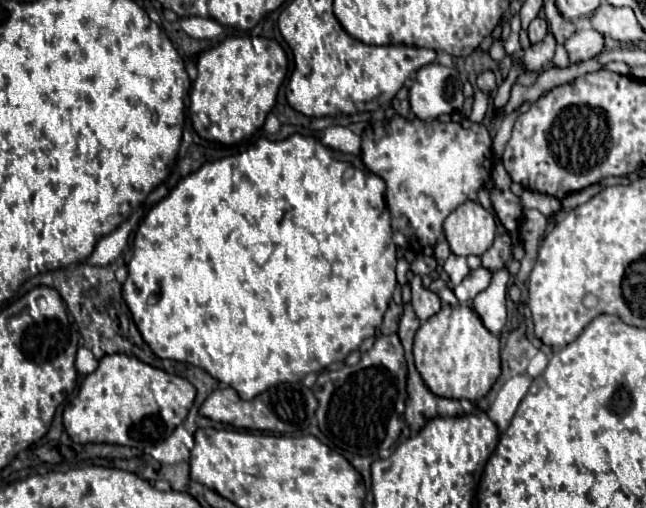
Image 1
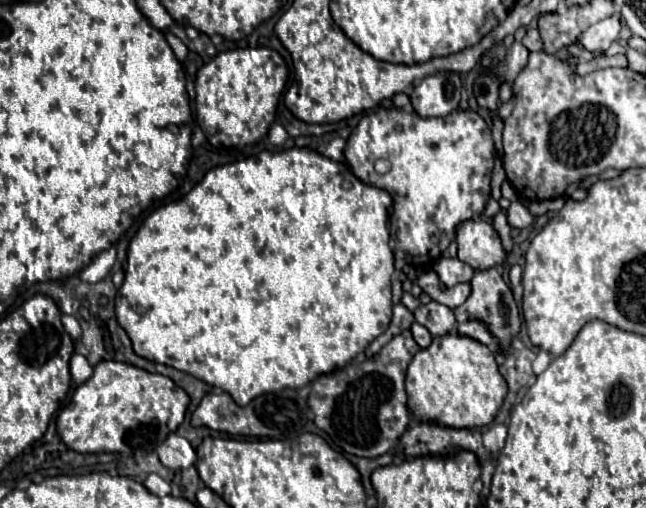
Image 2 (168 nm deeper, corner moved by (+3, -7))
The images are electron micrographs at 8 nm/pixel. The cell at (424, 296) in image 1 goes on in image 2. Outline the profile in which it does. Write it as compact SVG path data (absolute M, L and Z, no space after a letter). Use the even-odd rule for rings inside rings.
M430 300L428 304L418 306L414 310L414 320L418 324L422 324L424 328L428 328L432 336L442 336L442 334L450 332L456 322L452 310L436 300Z

